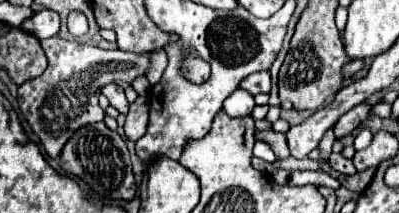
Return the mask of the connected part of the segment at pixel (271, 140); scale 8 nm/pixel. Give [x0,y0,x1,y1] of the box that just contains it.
[256,130,290,158]

